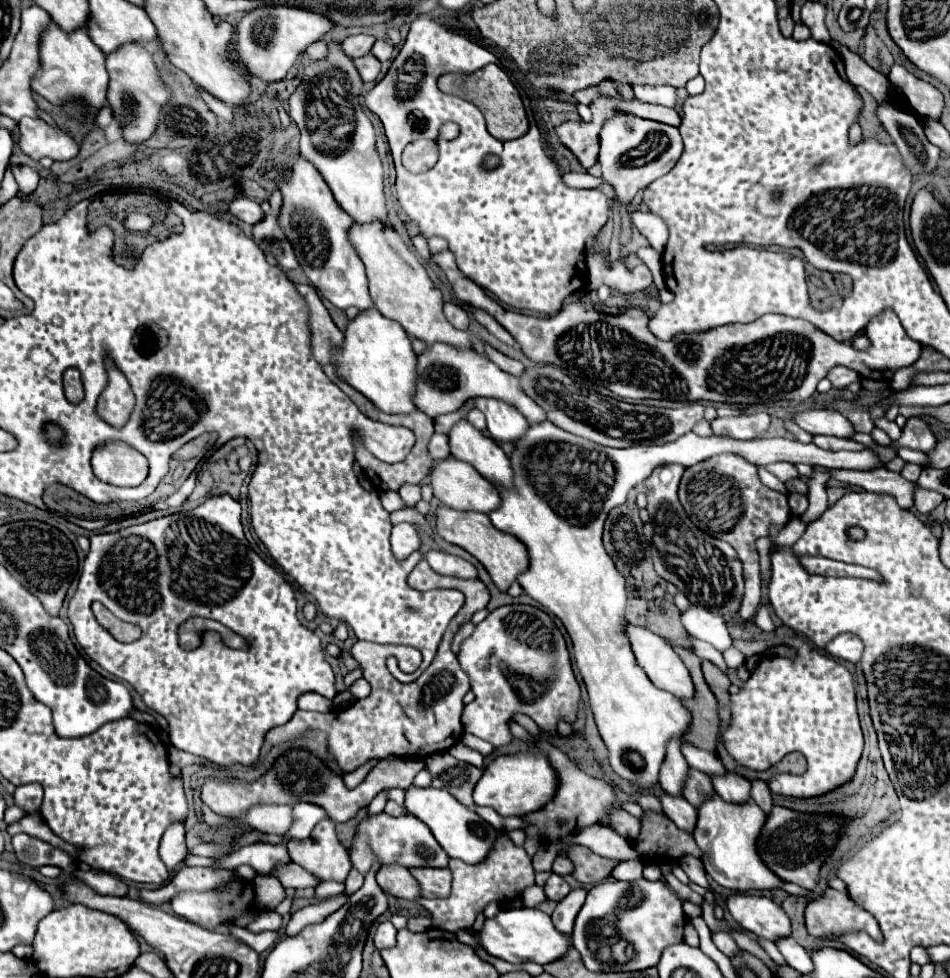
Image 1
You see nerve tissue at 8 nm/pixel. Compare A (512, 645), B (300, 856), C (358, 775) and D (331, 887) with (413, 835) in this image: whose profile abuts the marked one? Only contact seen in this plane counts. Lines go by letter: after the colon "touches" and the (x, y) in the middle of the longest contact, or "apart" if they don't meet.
A: apart
B: touches (350, 859)
C: apart
D: apart

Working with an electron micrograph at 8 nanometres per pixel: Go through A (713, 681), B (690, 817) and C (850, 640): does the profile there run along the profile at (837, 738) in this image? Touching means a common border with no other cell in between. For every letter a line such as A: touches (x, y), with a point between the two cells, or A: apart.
A: touches (730, 714)
B: apart
C: touches (830, 655)

